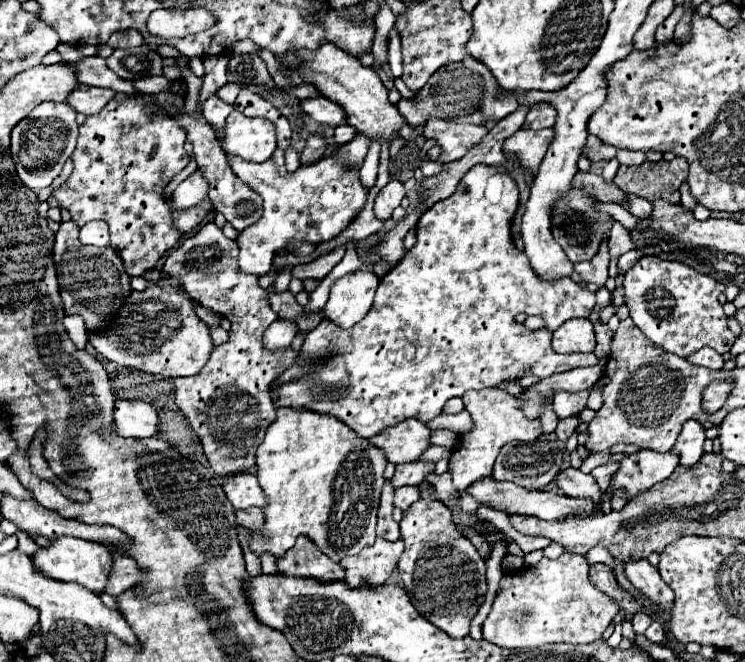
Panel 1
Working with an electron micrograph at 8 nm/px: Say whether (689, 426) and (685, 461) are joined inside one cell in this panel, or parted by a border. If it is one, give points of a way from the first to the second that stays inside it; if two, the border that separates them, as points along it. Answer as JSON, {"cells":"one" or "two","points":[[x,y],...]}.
{"cells":"one","points":[[700,440]]}

